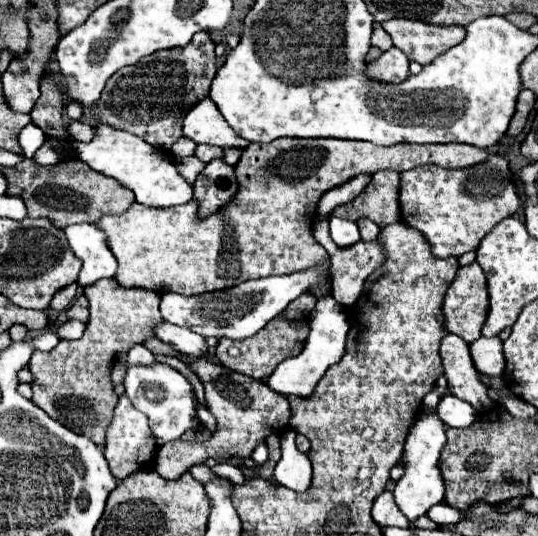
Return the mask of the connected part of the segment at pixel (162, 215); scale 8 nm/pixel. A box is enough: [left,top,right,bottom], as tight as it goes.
[98,139,488,295]

